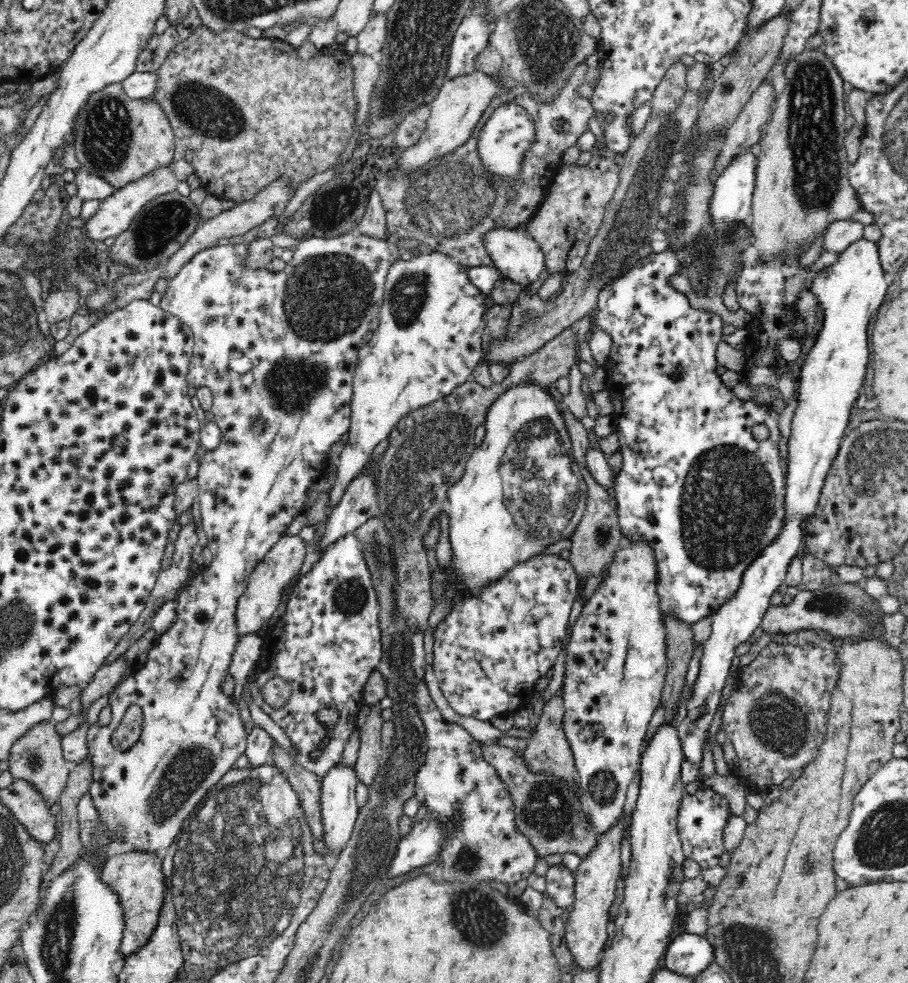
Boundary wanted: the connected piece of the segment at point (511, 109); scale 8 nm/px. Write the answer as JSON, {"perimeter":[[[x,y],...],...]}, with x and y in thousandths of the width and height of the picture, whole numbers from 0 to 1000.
{"perimeter":[[[564,105],[550,108],[550,110],[542,115],[542,118],[537,121],[533,130],[530,130],[526,143],[530,164],[534,168],[534,171],[550,182],[550,186],[554,190],[556,189],[554,184],[557,183],[557,181],[559,181],[561,184],[570,179],[575,155],[584,149],[586,140],[588,140],[586,121],[584,121],[577,110]]]}

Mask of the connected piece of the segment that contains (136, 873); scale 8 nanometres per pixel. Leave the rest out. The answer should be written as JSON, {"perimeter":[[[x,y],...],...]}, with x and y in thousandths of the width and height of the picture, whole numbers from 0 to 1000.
{"perimeter":[[[142,864],[128,865],[116,876],[110,887],[110,896],[128,908],[134,922],[137,946],[130,967],[134,969],[134,973],[140,974],[159,962],[172,944],[183,905],[181,888],[178,888],[178,874],[172,868]]]}

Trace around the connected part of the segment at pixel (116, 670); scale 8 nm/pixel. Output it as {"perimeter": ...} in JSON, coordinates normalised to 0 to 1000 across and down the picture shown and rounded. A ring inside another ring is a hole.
{"perimeter":[[[135,665],[128,667],[123,673],[117,673],[104,687],[101,694],[98,694],[89,703],[89,713],[93,720],[98,720],[100,716],[115,706],[123,704],[123,700],[132,694],[132,690],[139,684],[139,671]]]}

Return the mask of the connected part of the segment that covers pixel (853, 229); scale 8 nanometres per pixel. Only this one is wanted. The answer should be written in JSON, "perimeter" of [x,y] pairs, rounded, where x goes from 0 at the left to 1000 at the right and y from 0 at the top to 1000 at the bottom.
{"perimeter":[[[935,223],[921,224],[911,230],[902,247],[905,256],[910,254],[926,257],[938,246],[947,243],[949,238],[952,238],[952,228],[949,226],[936,226]]]}

